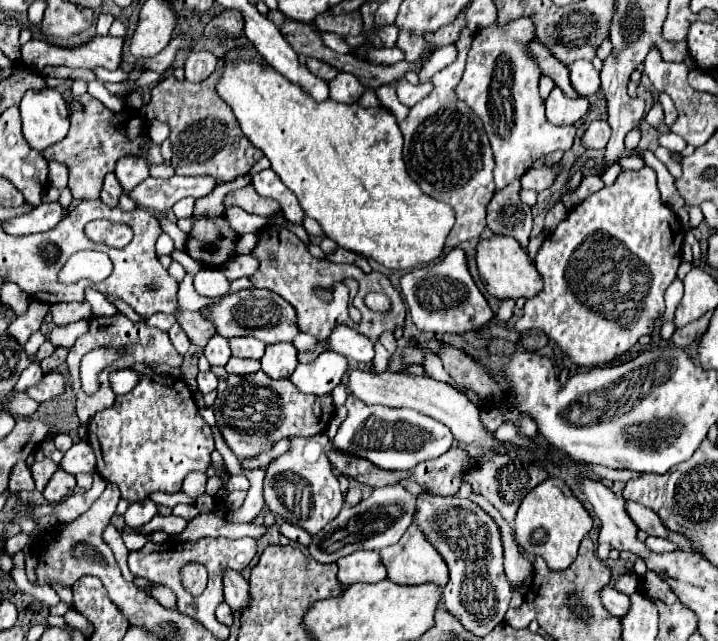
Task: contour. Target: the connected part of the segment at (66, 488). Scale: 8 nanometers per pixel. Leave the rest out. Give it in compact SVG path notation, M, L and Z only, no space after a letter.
M58 468L58 472L50 478L50 482L48 482L48 486L44 488L44 498L48 500L48 502L60 502L60 500L64 500L66 496L70 496L72 492L74 492L74 488L76 488L76 480L74 480L74 476L68 476L68 472L64 472L62 468Z

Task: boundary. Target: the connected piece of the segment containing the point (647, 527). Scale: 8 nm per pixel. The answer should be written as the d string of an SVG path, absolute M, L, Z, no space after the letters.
M628 502L628 504L626 504L626 510L628 510L630 518L634 520L634 524L636 524L640 530L644 530L648 536L660 536L660 538L670 540L672 544L676 544L676 546L682 548L682 550L694 550L692 544L688 544L688 540L684 540L684 536L674 536L674 532L668 532L668 528L664 528L664 524L662 524L662 520L656 516L656 512L648 510L646 506Z

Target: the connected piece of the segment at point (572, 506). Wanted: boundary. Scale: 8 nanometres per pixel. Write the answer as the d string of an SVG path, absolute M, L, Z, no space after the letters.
M548 478L522 500L516 512L516 542L528 556L540 556L552 570L566 570L578 552L578 546L592 528L592 518L580 500L560 478Z

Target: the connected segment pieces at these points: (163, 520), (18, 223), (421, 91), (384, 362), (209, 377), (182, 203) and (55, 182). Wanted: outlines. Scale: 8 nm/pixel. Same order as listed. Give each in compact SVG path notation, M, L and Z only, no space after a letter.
M156 514L154 520L142 528L138 528L142 534L148 534L148 532L156 532L156 530L164 530L168 534L180 534L182 530L186 530L190 520L182 518L182 516L174 516L174 514L168 514L168 516L160 516Z
M46 202L36 206L30 214L16 216L4 222L4 230L10 234L32 234L32 232L46 232L56 228L60 220L68 216L68 210L62 208L58 202Z
M406 80L398 82L398 98L408 108L412 108L416 102L420 102L422 98L426 98L430 92L432 92L432 84L430 82L420 84L420 86L414 86L414 84L406 82Z
M378 342L374 344L374 352L376 352L376 354L374 354L374 362L372 362L372 364L374 364L376 372L384 372L386 366L388 366L388 352L386 352Z
M200 372L196 380L198 380L198 392L202 394L208 394L218 386L218 378L214 372Z
M186 197L178 201L173 207L173 213L177 219L191 218L194 209L195 199L192 197Z
M50 162L50 184L58 190L62 190L68 184L68 166L60 162Z

